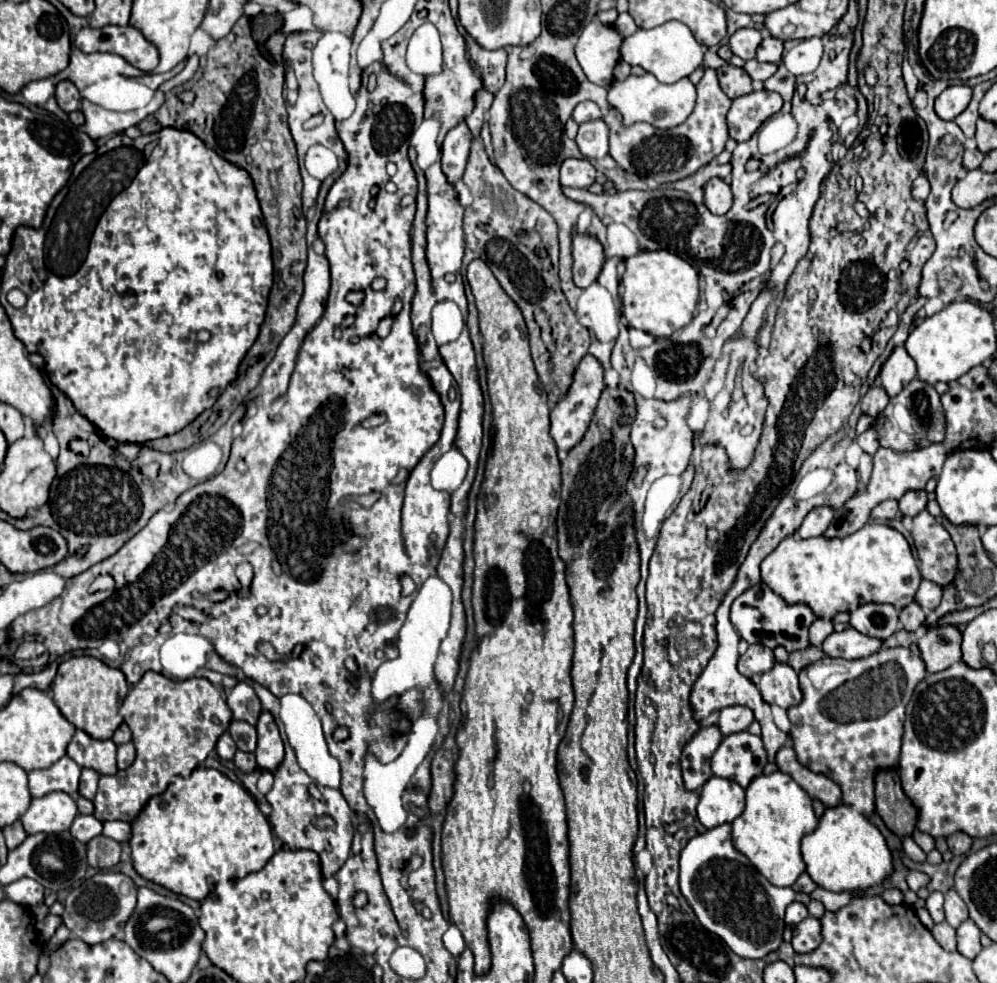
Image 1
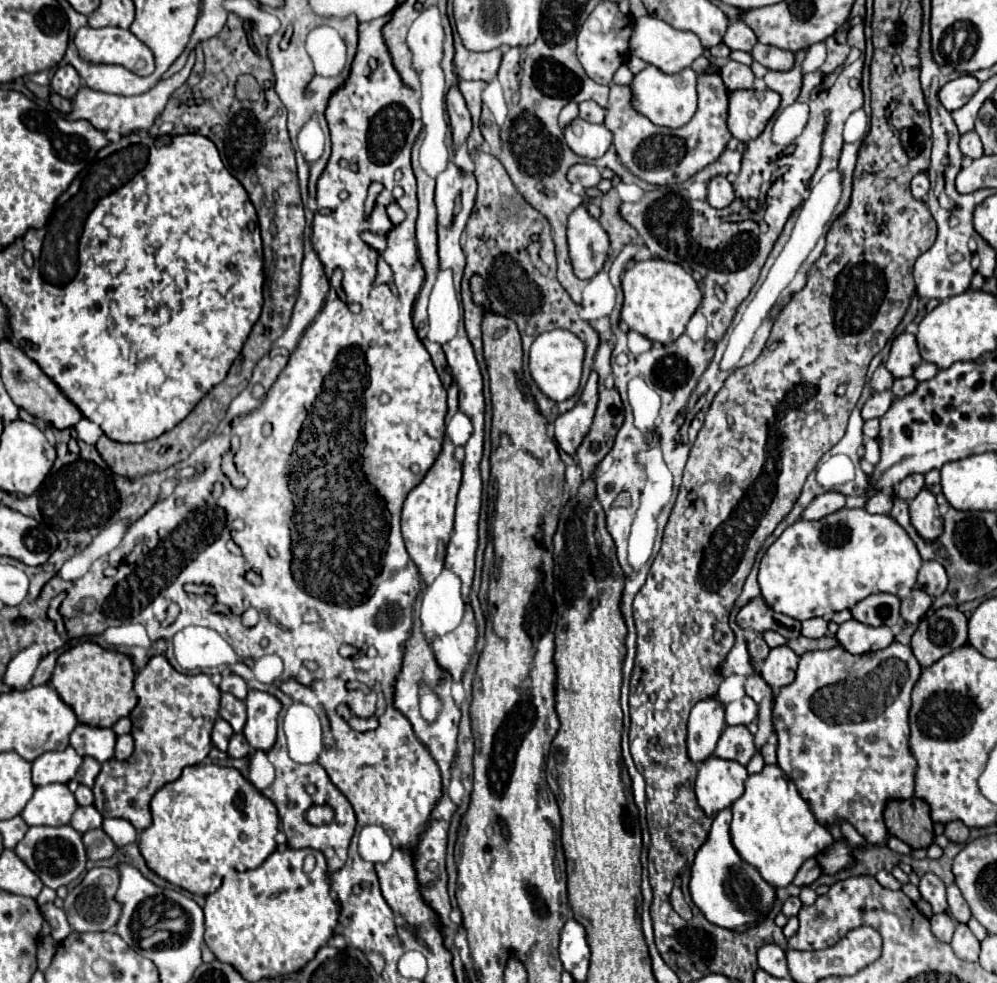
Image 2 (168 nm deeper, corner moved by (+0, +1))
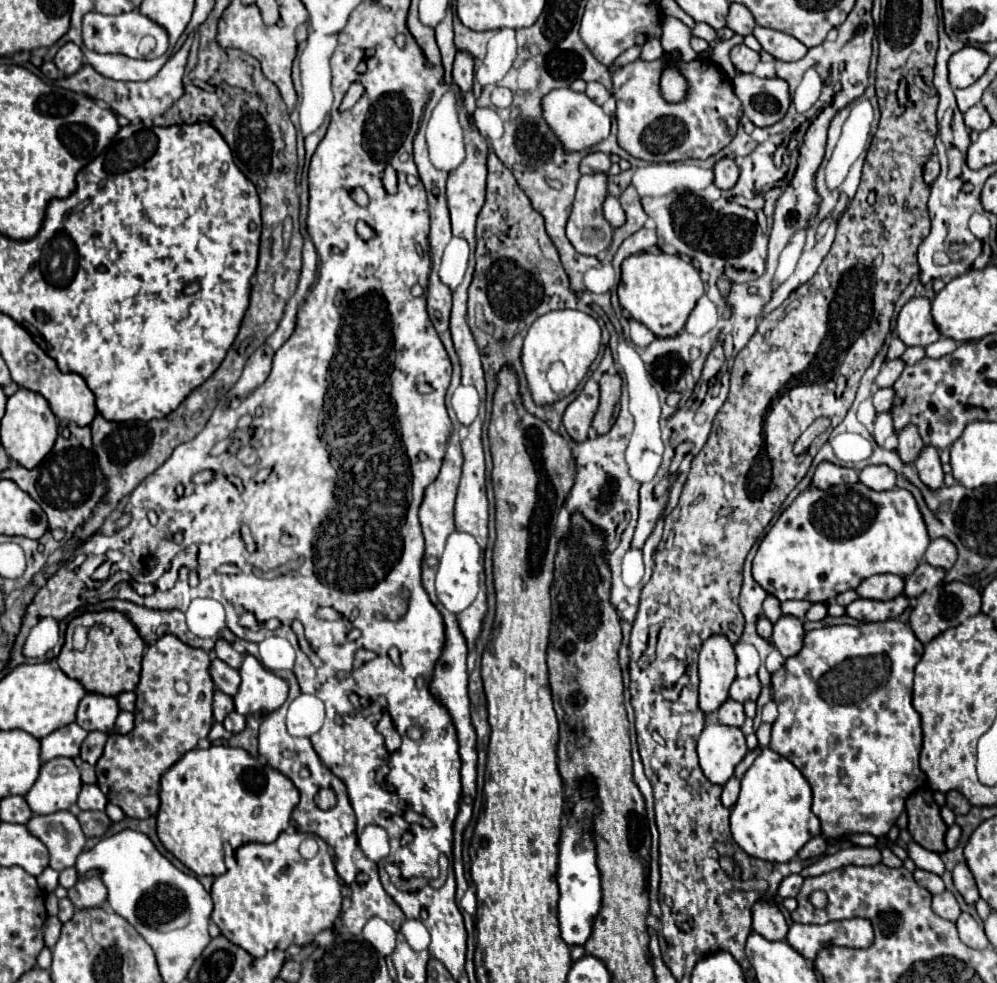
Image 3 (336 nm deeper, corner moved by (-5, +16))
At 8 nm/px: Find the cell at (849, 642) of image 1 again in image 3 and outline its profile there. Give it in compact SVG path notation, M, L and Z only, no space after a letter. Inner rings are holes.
M896 596L894 600L866 600L858 598L850 606L846 606L846 614L854 620L864 620L864 622L880 622L888 618L898 618L906 608L910 606L910 598Z

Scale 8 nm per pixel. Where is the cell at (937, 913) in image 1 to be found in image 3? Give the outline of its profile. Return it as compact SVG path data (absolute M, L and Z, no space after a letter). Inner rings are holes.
M910 842L910 844L908 844L908 856L910 856L912 862L916 864L916 868L934 872L934 874L938 874L938 876L944 874L944 862L940 860L940 856L938 856L936 852L930 852L930 850L922 848L922 846L916 844L916 842Z

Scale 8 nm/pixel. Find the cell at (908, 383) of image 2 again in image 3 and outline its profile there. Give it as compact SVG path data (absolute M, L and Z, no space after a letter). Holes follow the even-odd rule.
M906 348L906 352L902 354L902 360L904 360L906 364L916 364L916 362L920 362L924 356L926 356L924 348Z

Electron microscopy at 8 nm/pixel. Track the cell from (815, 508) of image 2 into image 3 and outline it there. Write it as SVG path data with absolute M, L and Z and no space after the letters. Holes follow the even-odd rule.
M828 460L820 462L816 472L814 472L814 478L812 478L812 486L816 488L830 488L834 484L854 484L858 482L858 470L854 468L846 468L846 466L838 466L838 464L832 464Z

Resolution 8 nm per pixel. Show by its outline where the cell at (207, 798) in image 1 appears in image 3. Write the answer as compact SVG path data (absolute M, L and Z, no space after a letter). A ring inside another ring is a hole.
M210 746L210 748L202 749L196 748L196 750L190 750L188 754L184 754L178 764L174 764L160 780L160 812L158 812L158 838L162 840L162 844L182 862L186 864L190 870L194 870L198 876L220 876L227 872L228 866L226 862L232 862L232 867L236 866L235 850L242 844L248 844L248 842L274 842L280 832L284 832L290 824L290 816L292 816L292 810L296 808L300 796L298 796L298 790L294 788L292 780L286 778L282 772L278 772L276 768L272 766L262 766L256 758L252 758L246 750L242 748L234 748L234 746Z

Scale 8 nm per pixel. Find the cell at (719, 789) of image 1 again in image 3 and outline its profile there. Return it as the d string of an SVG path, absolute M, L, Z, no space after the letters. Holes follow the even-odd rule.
M706 724L698 738L700 766L712 784L726 784L746 752L744 732L740 728Z

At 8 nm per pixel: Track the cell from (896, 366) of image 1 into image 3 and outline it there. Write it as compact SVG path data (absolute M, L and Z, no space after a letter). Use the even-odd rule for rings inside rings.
M914 296L902 306L902 310L898 314L896 332L906 346L924 346L926 348L928 344L942 338L938 328L934 328L930 304L932 302L928 298Z

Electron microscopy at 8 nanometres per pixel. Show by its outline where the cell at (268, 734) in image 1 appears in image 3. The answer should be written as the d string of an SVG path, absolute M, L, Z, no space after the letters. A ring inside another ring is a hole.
M252 654L242 660L240 686L234 694L234 708L238 714L268 714L284 704L288 696L288 684L274 672L266 670Z

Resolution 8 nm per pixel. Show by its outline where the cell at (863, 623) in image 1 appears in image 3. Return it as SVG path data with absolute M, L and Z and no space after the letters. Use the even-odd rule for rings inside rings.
M878 574L862 580L862 584L856 588L858 596L870 598L870 600L892 600L902 594L904 578L896 574Z

